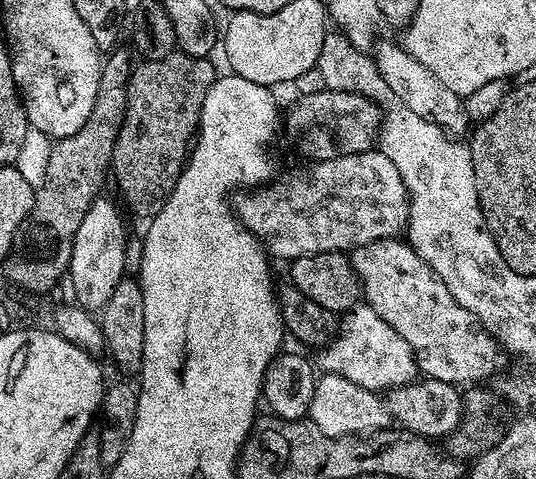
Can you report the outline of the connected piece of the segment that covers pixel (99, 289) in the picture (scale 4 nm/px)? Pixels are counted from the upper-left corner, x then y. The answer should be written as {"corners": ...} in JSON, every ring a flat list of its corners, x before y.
{"corners":[[98,197,87,209,83,221,79,224,79,233,71,249,71,261,67,272,67,283,73,286,72,298,77,306,84,307,90,313,102,310,111,293,119,285,123,276,123,255,127,233,125,223,116,205,106,197]]}

